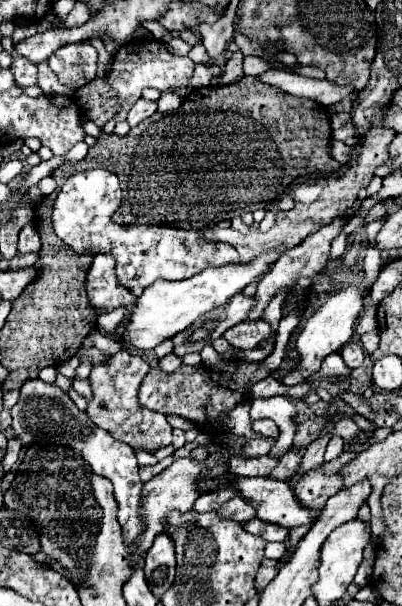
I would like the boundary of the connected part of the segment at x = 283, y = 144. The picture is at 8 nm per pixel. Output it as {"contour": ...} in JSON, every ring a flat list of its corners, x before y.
{"contour":[[244,77,242,81,234,83,234,85,224,85,224,87,202,87,202,89,194,89,192,95,188,95,184,99,184,103,180,105,178,111,174,113,154,113,152,117,148,117,146,121,142,121,142,125,132,127,132,131,126,137,118,137,118,135,108,135,108,133,100,133,100,137,96,139,96,145,88,149,88,155,78,161,78,163,64,163,62,167,58,167,52,177,58,181,58,185,62,185,70,175,74,175,76,171,86,171,86,169,94,169,94,167,104,167,110,169,112,173,118,175,120,185,122,185,122,205,120,209,114,213,112,221,114,223,122,223,122,225,170,225,170,227,180,227,180,229,206,229,206,227,214,227,216,223,230,219,244,211,254,211,254,207,262,205,262,203,274,203,282,197,282,193,286,191,286,187,298,179,298,177,308,177,312,173,332,173,338,171,342,165,338,161,334,161,330,157,330,111,322,105,318,105,312,99,296,99,292,95,282,93,280,89,260,83,256,77]]}

